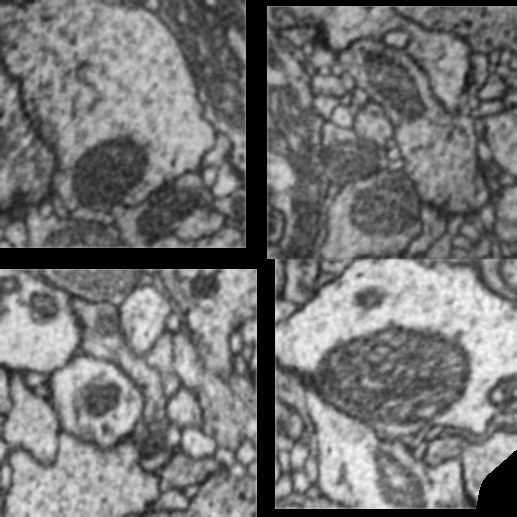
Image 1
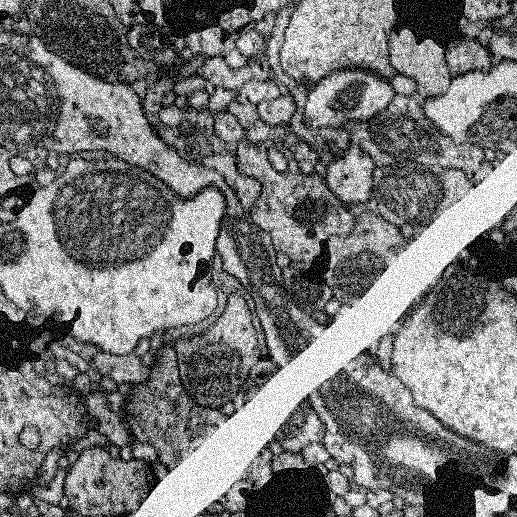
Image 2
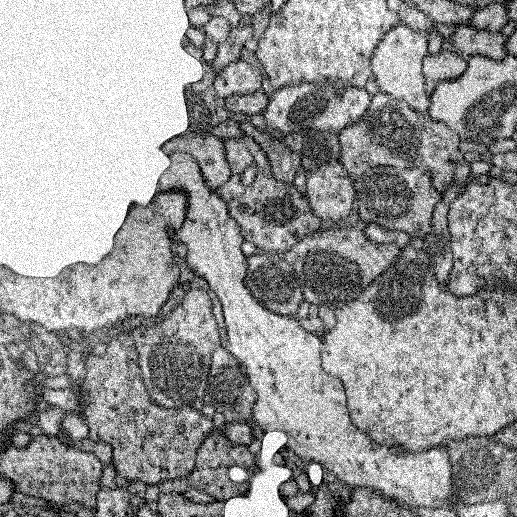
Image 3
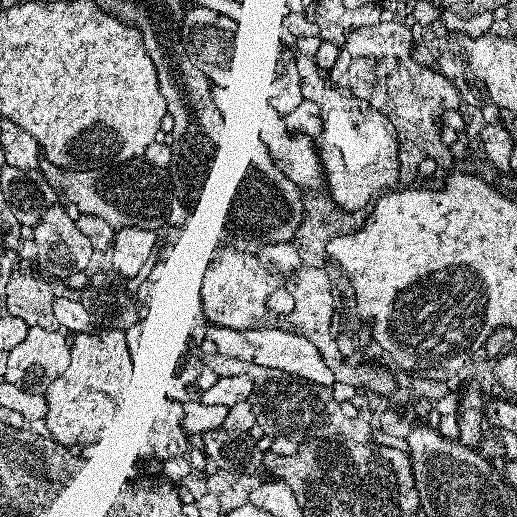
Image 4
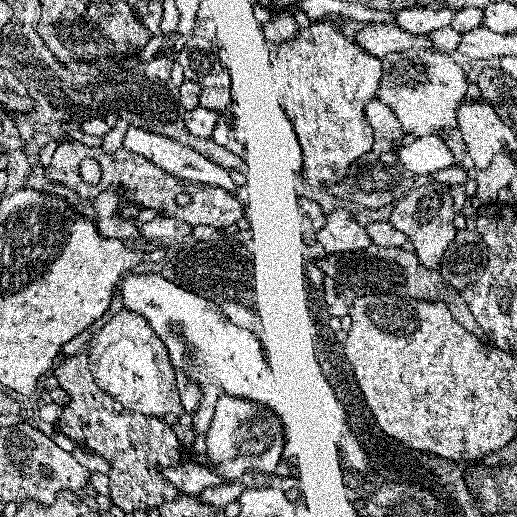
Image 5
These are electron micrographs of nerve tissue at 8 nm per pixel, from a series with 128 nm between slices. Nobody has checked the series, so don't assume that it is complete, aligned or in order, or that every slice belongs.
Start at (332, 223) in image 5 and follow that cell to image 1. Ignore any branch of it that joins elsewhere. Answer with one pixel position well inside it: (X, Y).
(143, 313)

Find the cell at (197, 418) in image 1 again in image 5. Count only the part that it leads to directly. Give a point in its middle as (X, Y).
(200, 123)

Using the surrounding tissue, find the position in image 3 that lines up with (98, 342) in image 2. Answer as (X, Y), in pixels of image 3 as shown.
(61, 319)

